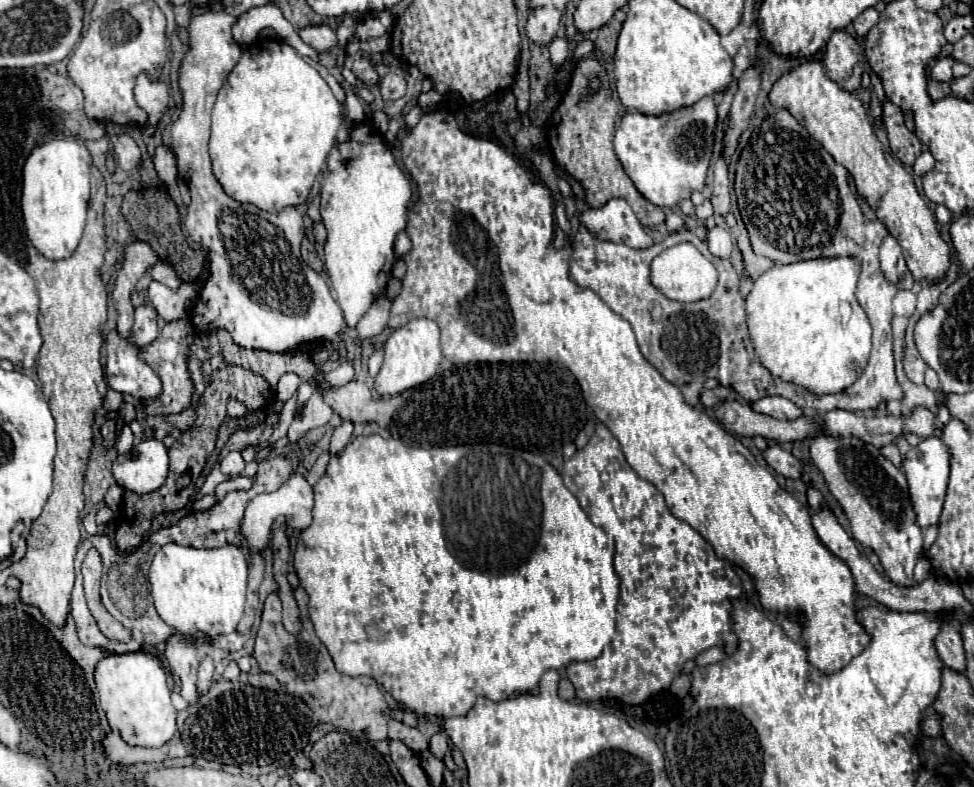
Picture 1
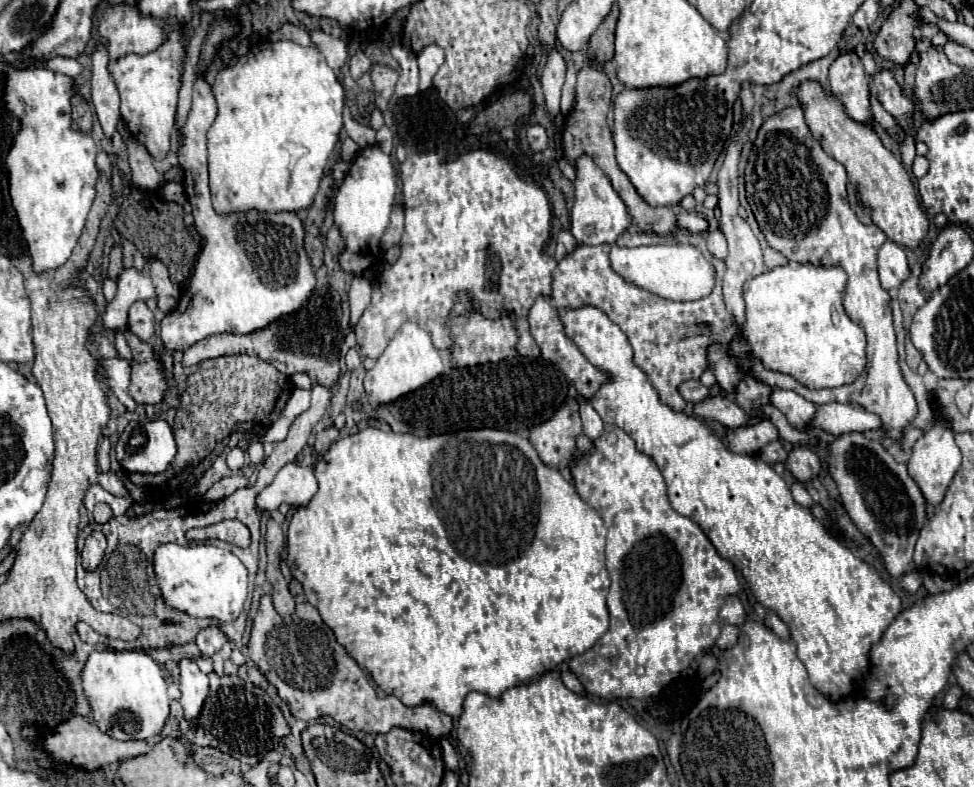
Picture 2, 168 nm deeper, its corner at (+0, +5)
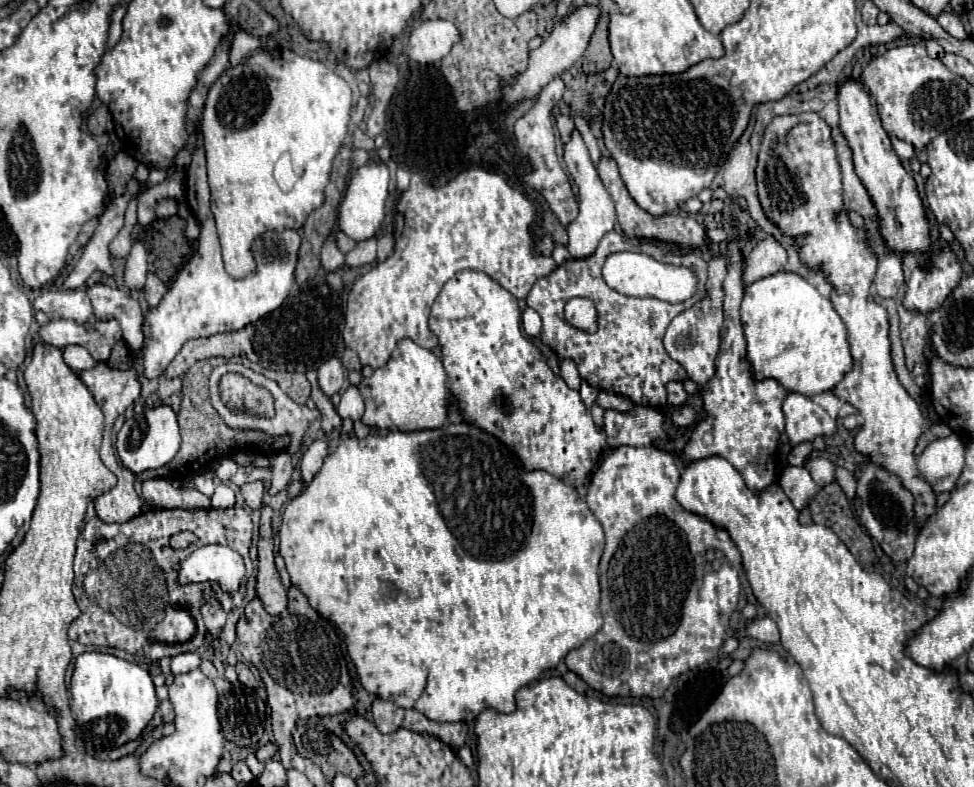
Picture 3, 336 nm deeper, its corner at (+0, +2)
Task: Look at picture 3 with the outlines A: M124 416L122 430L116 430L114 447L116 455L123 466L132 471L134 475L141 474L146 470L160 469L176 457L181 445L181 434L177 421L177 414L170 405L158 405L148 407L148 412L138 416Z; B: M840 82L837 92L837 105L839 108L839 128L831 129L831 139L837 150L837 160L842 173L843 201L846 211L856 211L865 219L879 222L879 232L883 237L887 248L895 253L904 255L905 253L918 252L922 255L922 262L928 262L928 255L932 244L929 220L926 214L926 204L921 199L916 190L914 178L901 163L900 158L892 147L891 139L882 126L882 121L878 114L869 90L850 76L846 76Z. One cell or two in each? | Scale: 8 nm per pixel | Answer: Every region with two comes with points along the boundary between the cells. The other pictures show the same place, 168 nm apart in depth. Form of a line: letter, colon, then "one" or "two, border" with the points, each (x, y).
A: one
B: two, border (839, 127), (841, 134), (851, 149), (855, 173), (869, 194), (879, 221)

